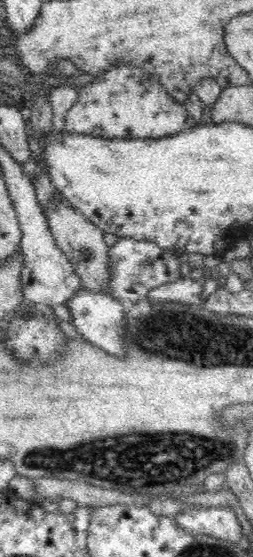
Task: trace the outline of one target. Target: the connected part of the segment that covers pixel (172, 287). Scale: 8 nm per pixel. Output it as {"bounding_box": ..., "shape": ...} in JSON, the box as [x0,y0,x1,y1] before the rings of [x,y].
{"bounding_box":[145,277,207,306],"shape":[[[183,277],[175,282],[152,288],[145,298],[152,302],[182,302],[183,304],[205,306],[205,301],[200,297],[204,286],[207,286],[207,283],[203,277],[199,281]]]}

